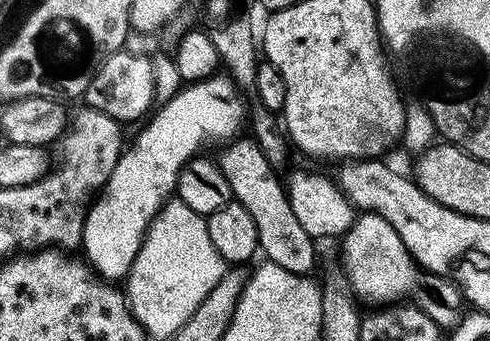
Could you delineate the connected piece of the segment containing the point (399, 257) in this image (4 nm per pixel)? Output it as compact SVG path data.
M374 213L358 214L340 243L340 258L343 260L345 274L358 300L370 299L373 305L385 305L412 296L409 294L417 287L419 268L403 245L399 233L395 233L391 221Z

